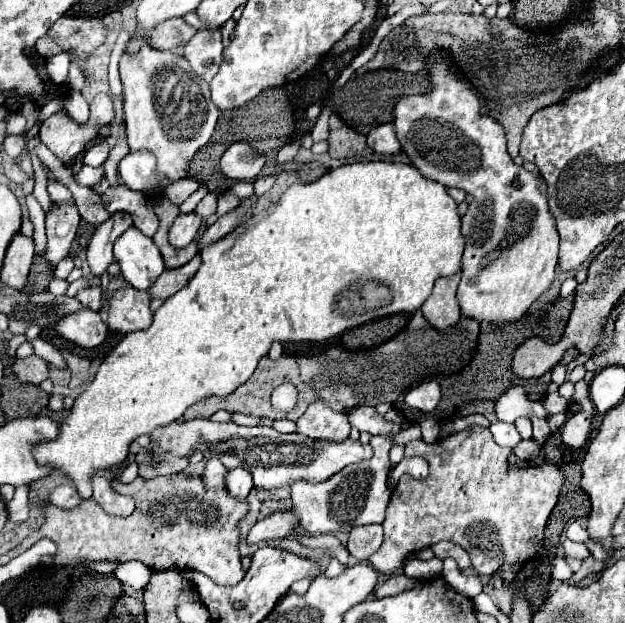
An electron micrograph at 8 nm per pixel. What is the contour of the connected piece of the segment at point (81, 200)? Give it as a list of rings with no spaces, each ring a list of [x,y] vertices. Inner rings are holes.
[[[72,183],[72,185],[66,185],[70,191],[72,191],[72,197],[74,197],[74,203],[82,215],[82,219],[90,225],[100,225],[102,221],[106,221],[110,217],[110,213],[104,209],[102,201],[100,201],[100,195],[94,193],[92,189],[88,187],[82,187],[78,183]]]

